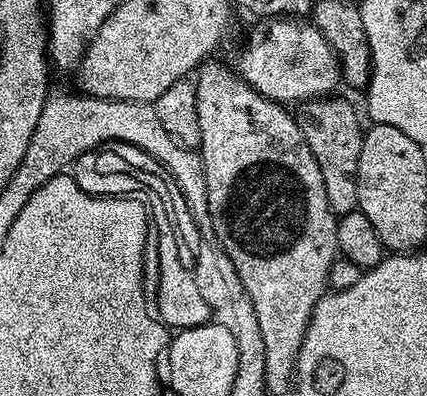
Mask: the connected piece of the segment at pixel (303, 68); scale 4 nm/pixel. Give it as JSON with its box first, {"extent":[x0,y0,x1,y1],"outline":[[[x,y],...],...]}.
{"extent":[238,17,342,103],"outline":[[[285,17],[259,20],[238,57],[238,76],[270,101],[301,103],[329,97],[342,81],[342,70],[338,67],[338,57],[332,47],[313,23],[306,22],[305,25],[304,22]]]}

